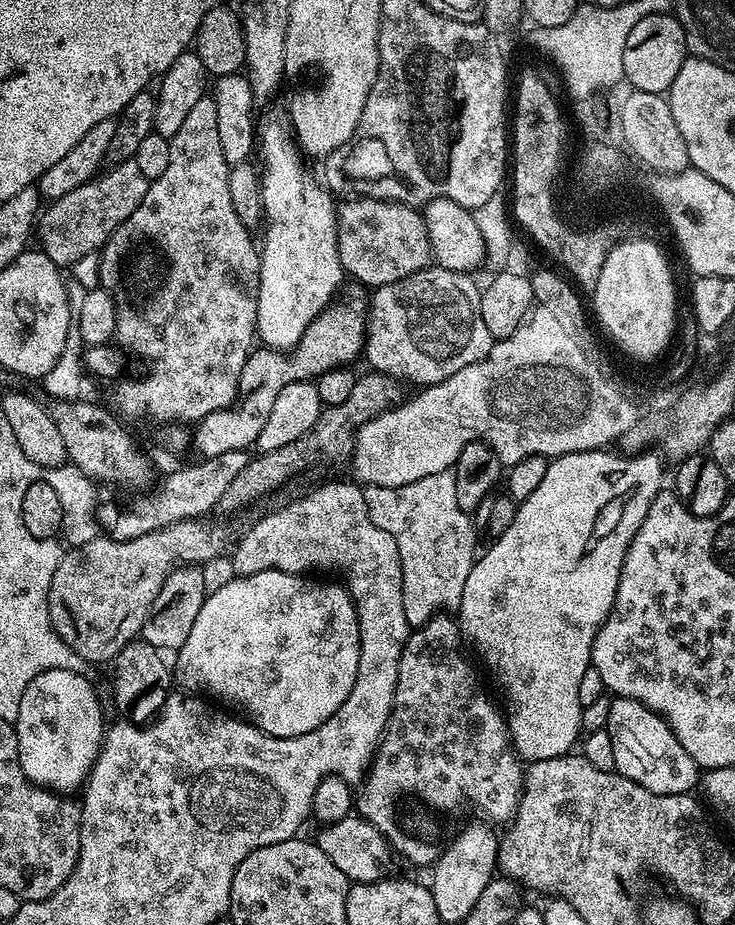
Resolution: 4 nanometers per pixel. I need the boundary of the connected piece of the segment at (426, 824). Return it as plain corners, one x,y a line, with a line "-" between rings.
451,615
432,616
405,642
398,686
384,737
354,796
355,811
386,837
397,857
405,856
412,864
427,866
435,865
436,859
445,850
444,819
454,815
467,800
485,816
481,816
485,821
511,821
520,804
520,795
524,793
526,771
521,757
516,755
512,746
505,713
498,704
496,709
495,702
484,693
476,677
476,668
468,657
469,649
459,623
448,616

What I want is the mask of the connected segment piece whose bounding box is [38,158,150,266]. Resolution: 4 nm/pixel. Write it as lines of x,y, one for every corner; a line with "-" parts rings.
135,158
111,165
107,170
101,171
92,180
78,186
76,190
71,190
70,194
51,201
41,211
38,217
38,240
40,236
38,248
57,266
65,266
64,264
75,266
82,258
99,253
106,241
114,234
114,230
118,230
118,226
122,226
122,222
126,222
126,218
130,218
130,214
138,210
142,198
146,198
150,181
146,178
146,174
142,174
142,169

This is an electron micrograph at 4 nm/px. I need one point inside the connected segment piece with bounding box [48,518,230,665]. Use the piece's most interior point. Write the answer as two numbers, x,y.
98,600

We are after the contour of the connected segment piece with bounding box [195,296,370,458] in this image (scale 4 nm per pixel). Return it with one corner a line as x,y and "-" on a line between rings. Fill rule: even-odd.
352,296
349,300
337,299
320,312
314,322
310,322
296,347
287,355
283,351
263,346
249,352
246,366
242,366
242,378
238,382
240,394
236,397
236,403
211,412
195,425
196,448
201,452
199,455
207,458
226,454
230,450
251,449
258,434
262,434
262,426
266,426
266,418
270,418
274,398
278,398
278,390
282,390
282,386
293,384
295,380
315,378
326,370
351,365
351,360
356,355
359,357
364,350
369,307
365,297
364,300
360,296
-
284,356
288,356
288,360

